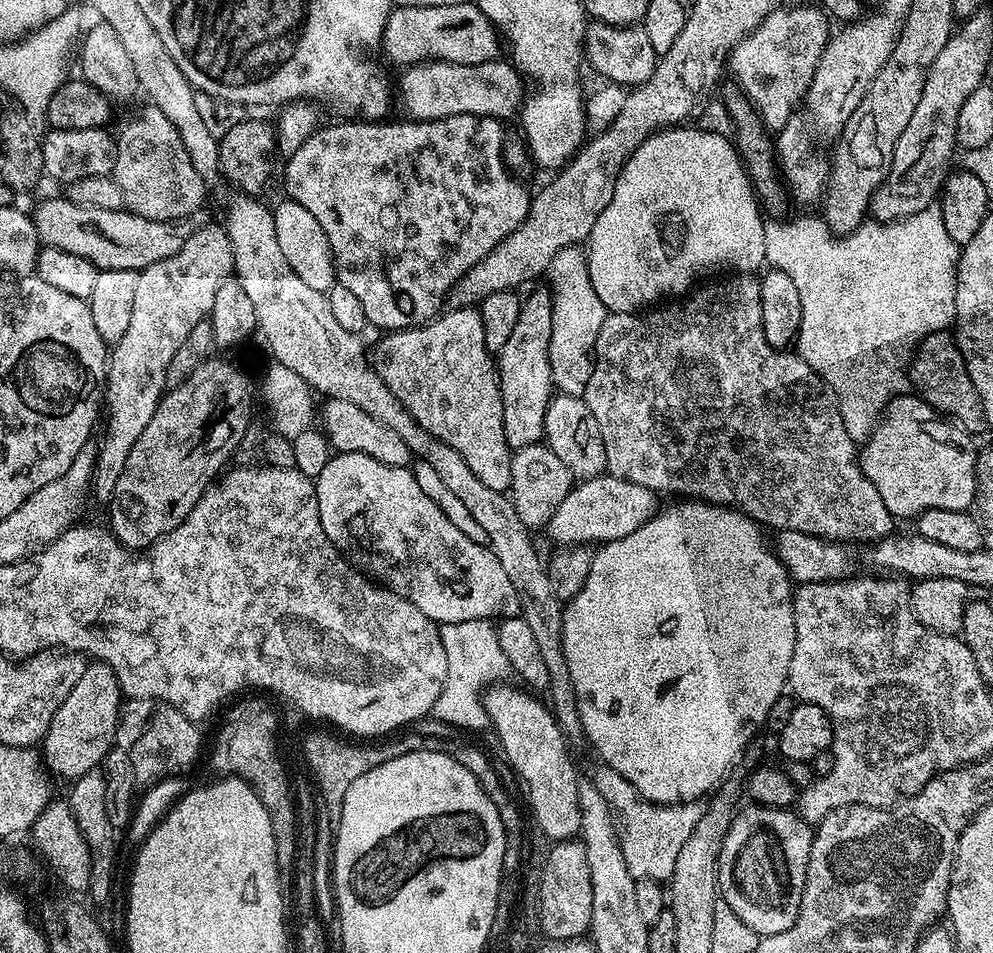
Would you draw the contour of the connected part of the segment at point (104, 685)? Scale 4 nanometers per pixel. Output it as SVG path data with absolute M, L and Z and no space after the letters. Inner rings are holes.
M99 662L89 663L74 690L66 694L66 702L58 706L42 741L42 763L53 777L61 776L67 782L73 782L103 765L115 745L112 743L120 724L120 700L120 683L112 667Z

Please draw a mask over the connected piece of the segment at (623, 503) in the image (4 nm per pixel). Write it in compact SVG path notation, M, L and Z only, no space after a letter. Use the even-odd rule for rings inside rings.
M607 474L595 476L590 480L579 481L570 490L570 494L554 510L554 518L550 518L546 535L556 546L599 546L615 540L626 538L626 534L634 534L646 522L650 522L658 511L657 493L646 486L638 486L634 482L626 482L622 478L614 478Z

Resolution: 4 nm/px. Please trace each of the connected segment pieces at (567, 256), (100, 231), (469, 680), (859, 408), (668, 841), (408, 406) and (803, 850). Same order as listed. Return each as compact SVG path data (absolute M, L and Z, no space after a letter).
M580 246L563 248L552 260L546 273L552 283L552 337L548 357L552 363L552 383L565 396L583 397L586 382L590 382L596 340L610 314L602 298L594 294L585 249Z
M67 198L42 201L34 211L34 219L41 245L78 254L100 270L140 272L154 262L178 254L194 231L191 219L150 220L124 208L94 210L90 206L78 206Z
M467 620L439 625L442 650L446 650L446 678L442 694L434 702L431 715L456 728L488 728L482 693L510 676L509 662L499 646L497 625L492 620Z
M933 202L926 210L920 210L918 214L905 220L865 222L855 232L841 238L829 231L827 224L819 215L802 216L798 220L790 221L789 224L780 223L782 222L765 223L766 254L764 259L775 271L785 272L798 290L798 299L802 302L802 322L794 341L795 351L804 359L806 366L810 366L810 370L819 374L824 387L832 393L836 404L840 407L846 434L850 434L852 440L863 442L872 435L872 431L876 429L888 405L909 387L910 361L916 345L930 334L953 327L956 318L956 263L960 260L961 245L956 244L954 238L950 238L950 234L946 234L946 222L942 222L942 210L936 202Z
M603 762L597 763L597 765L594 783L598 794L602 794L602 798L608 803L617 823L616 835L620 838L622 858L626 858L626 866L630 870L630 874L635 880L668 882L674 874L674 866L678 859L678 854L682 846L685 845L686 840L694 832L699 819L702 818L705 812L705 805L700 802L690 804L652 804L646 798L642 798L642 794L638 794L638 790L634 790L634 786L630 786L630 782L626 782L626 778L622 778L622 774L618 774Z
M479 307L452 308L436 319L418 328L392 330L380 340L374 352L374 360L382 382L394 394L394 398L421 424L428 433L458 452L474 470L474 474L495 492L507 493L512 486L510 464L513 449L506 442L506 430L502 418L502 394L500 377L496 374L496 361L486 346L486 334L482 331Z
M749 803L748 808L741 807L735 813L729 824L729 830L725 834L725 838L721 843L720 855L716 862L716 880L719 884L719 899L726 901L730 906L730 910L734 910L734 914L738 914L738 918L742 918L742 922L746 922L746 926L750 926L750 930L754 930L758 935L769 936L770 934L782 934L784 930L790 930L790 926L794 926L794 922L800 913L800 903L804 897L804 889L806 888L806 870L810 862L810 850L812 849L813 829L801 820L795 811L787 808L767 808L761 804Z

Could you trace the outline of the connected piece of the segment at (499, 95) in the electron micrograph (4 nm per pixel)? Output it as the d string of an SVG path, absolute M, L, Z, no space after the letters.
M497 58L481 64L451 64L433 60L411 65L400 80L398 104L404 107L405 117L416 122L441 120L447 116L488 116L508 122L524 107L526 80L507 59Z

